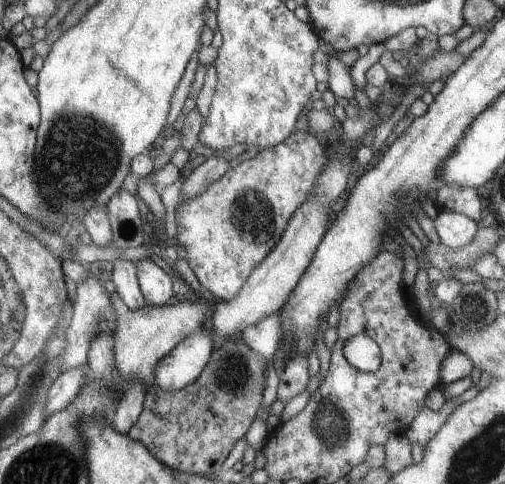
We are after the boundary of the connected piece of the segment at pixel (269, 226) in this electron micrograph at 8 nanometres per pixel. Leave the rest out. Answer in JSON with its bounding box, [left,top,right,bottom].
[176,129,326,300]

